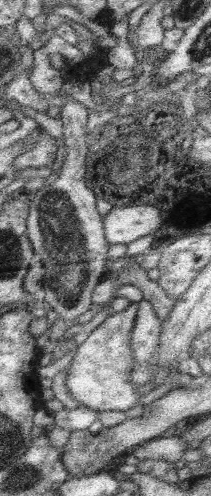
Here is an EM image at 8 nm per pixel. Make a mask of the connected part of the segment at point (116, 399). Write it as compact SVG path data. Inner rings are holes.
M130 303L124 310L112 313L102 321L100 325L94 328L88 335L88 338L74 349L76 354L72 356L67 366L65 376L65 388L71 398L90 410L102 411L122 411L138 404L138 398L143 391L135 384L130 382L130 369L132 364L132 351L130 351L130 333L134 326L134 319L137 313L137 303Z

